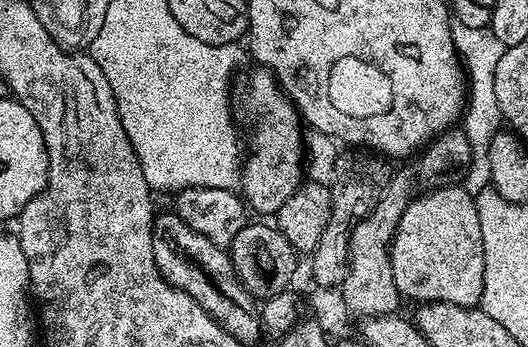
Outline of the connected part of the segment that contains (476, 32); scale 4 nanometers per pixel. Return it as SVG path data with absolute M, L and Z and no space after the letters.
M466 26L466 30L462 32L468 38L464 48L466 56L464 58L464 54L458 54L458 59L461 60L466 73L468 91L460 127L466 133L468 144L472 146L472 162L466 171L464 187L467 194L477 197L478 193L491 187L492 166L489 165L489 146L498 132L503 131L504 128L500 102L496 102L496 66L500 58L504 58L507 48L500 42L500 38L496 38L496 34L490 32L489 28Z

